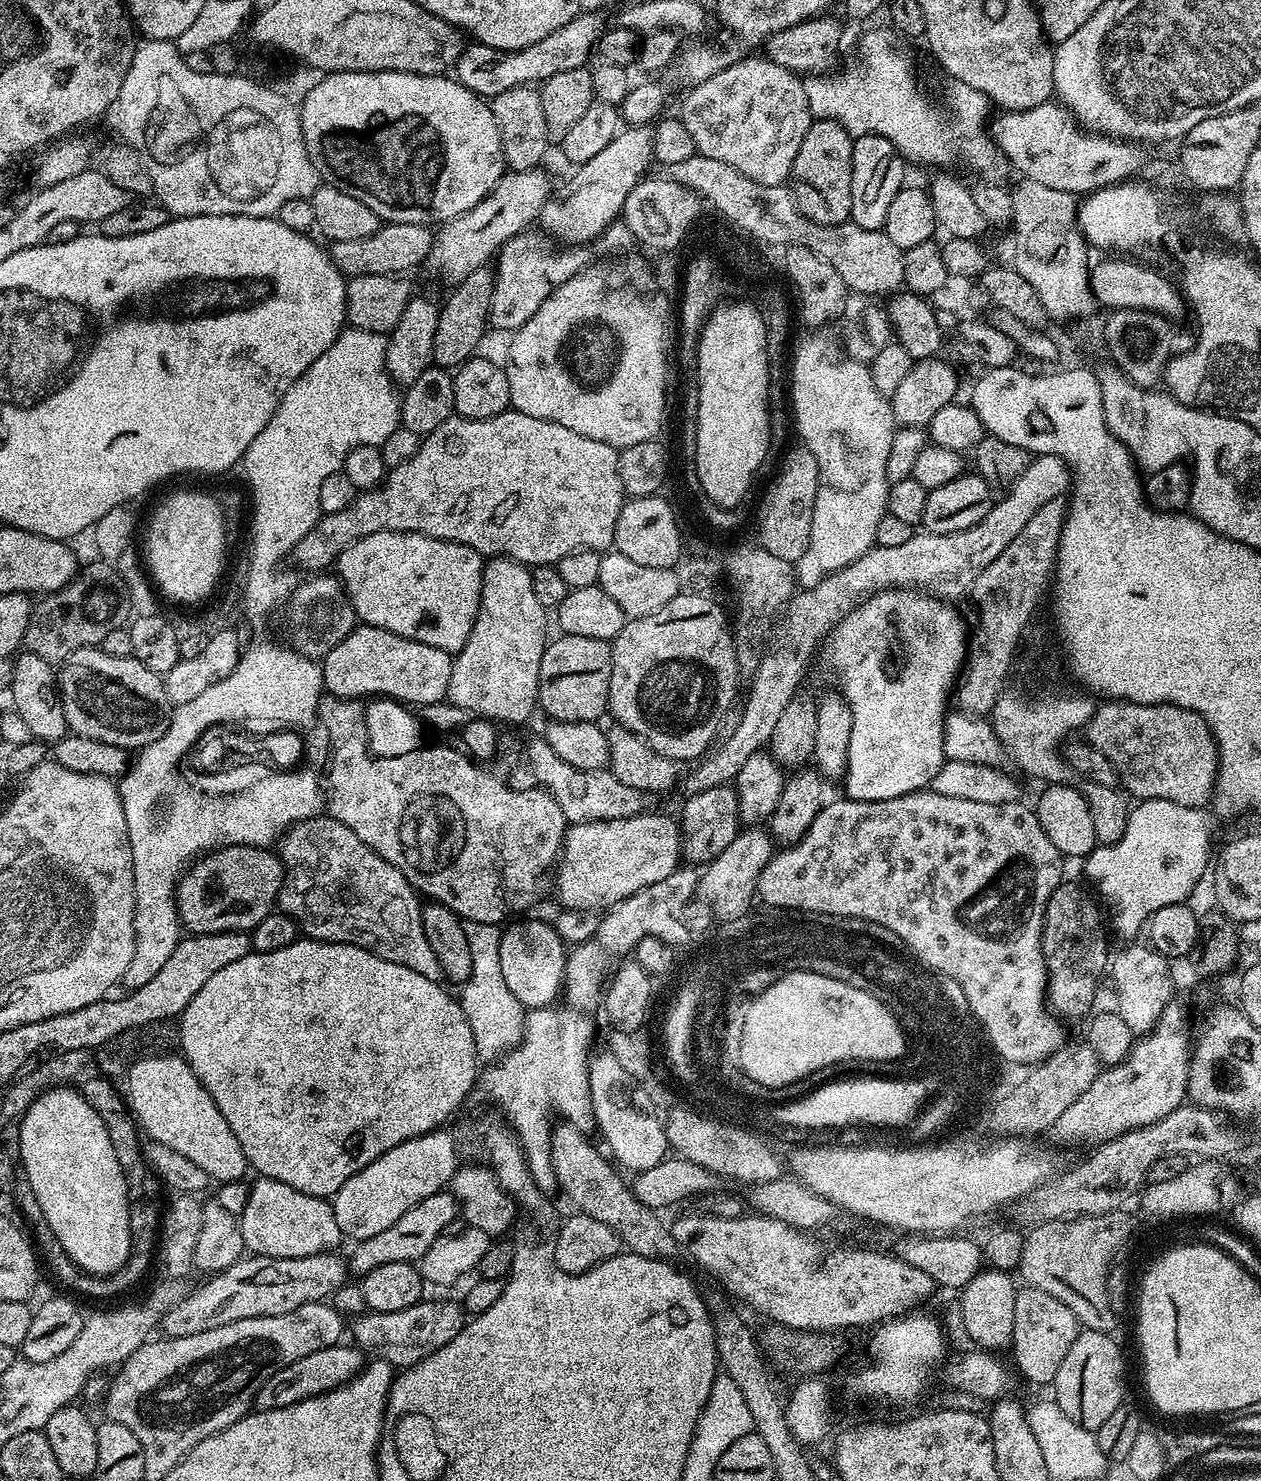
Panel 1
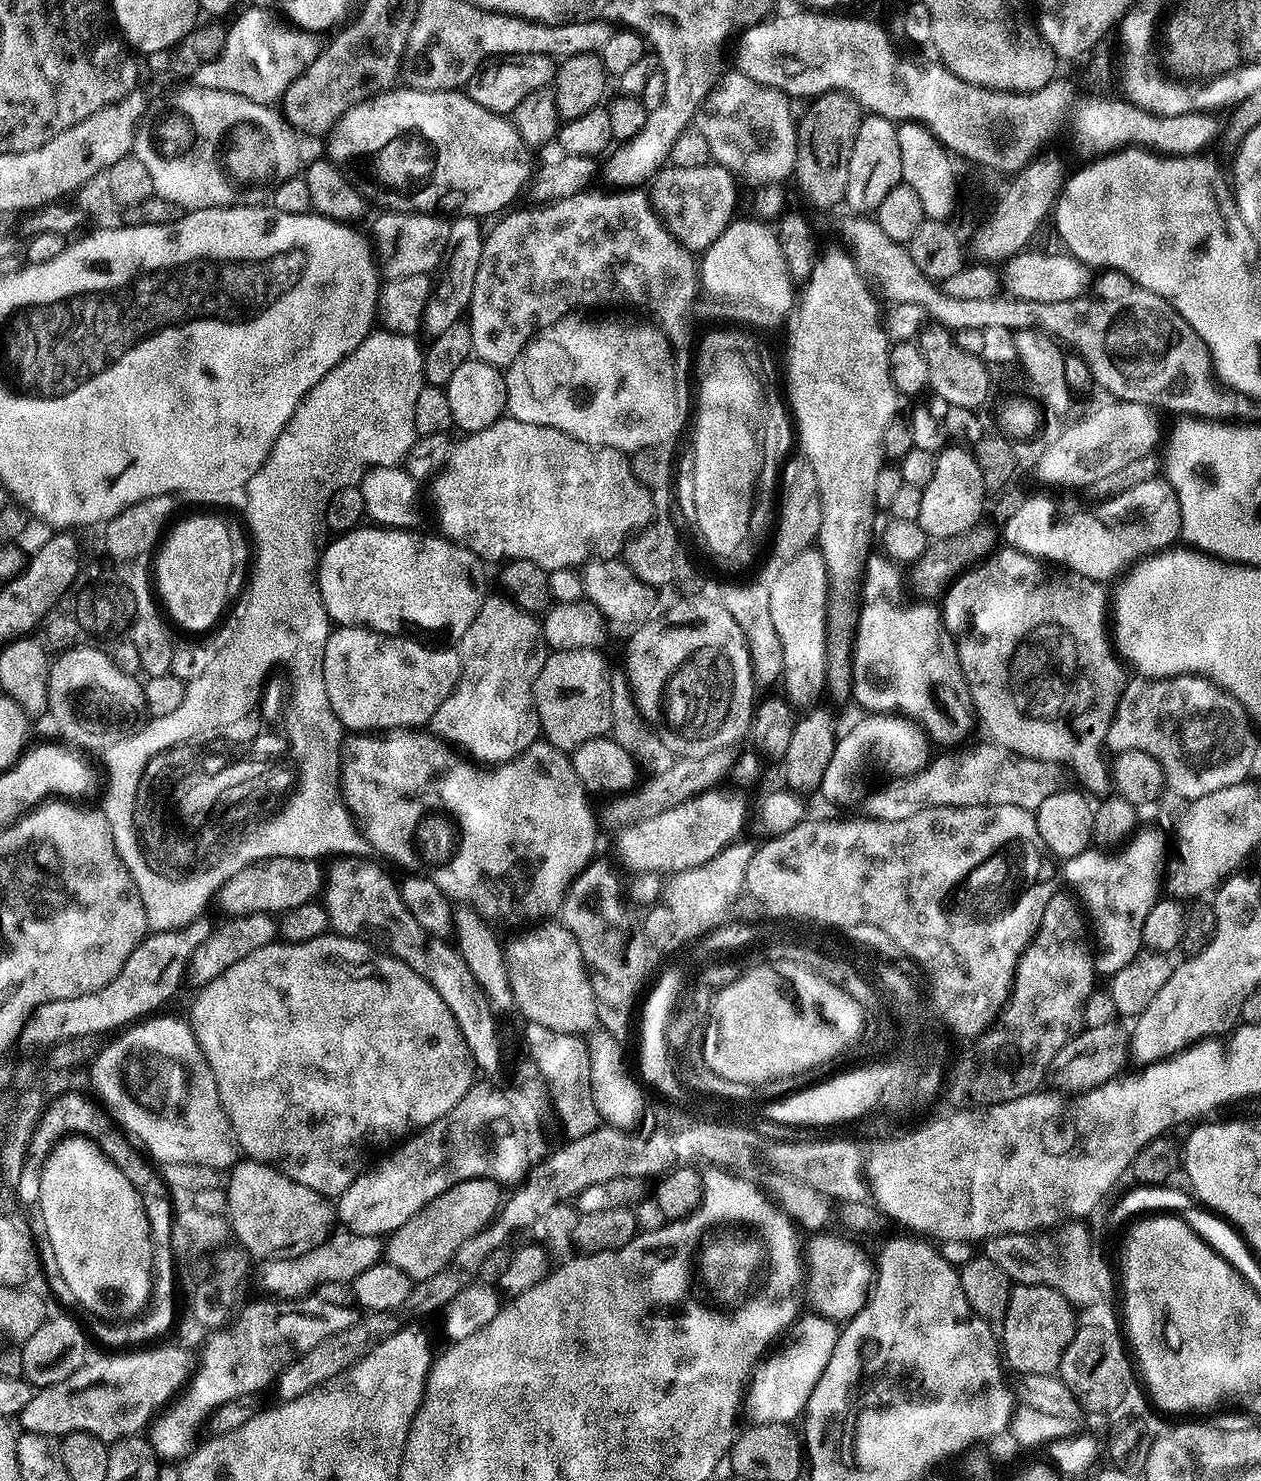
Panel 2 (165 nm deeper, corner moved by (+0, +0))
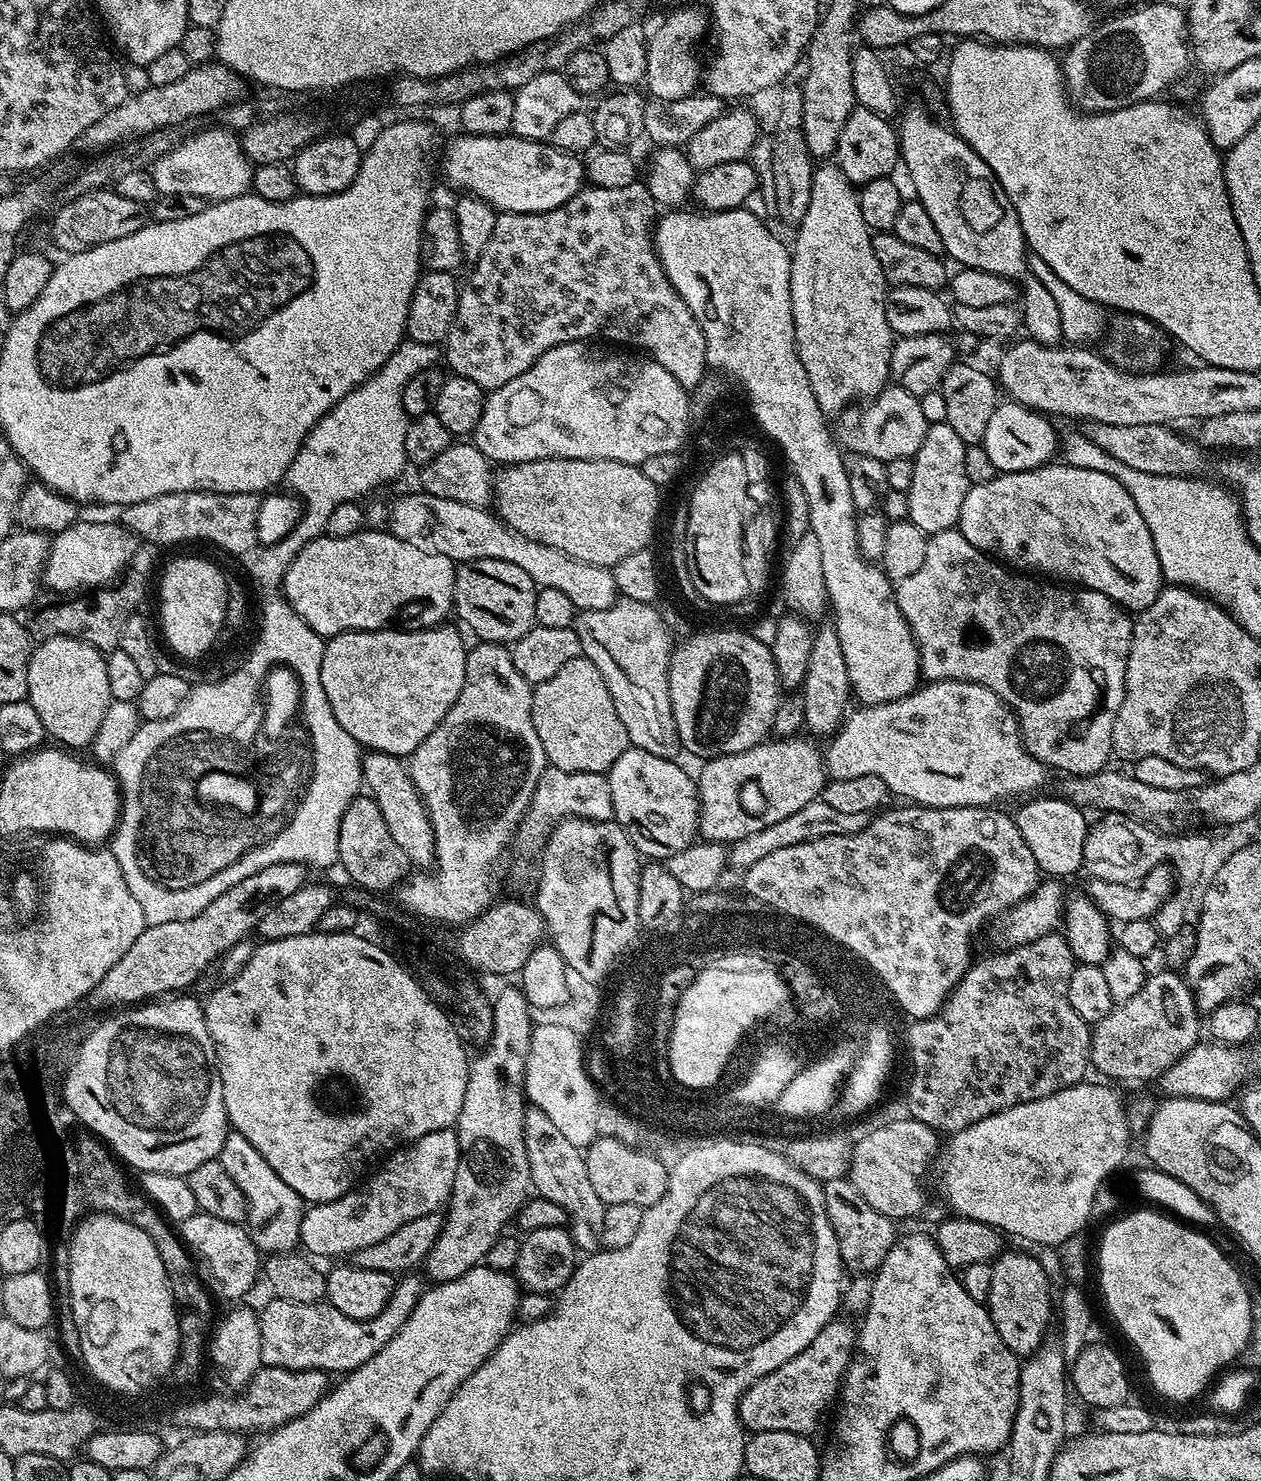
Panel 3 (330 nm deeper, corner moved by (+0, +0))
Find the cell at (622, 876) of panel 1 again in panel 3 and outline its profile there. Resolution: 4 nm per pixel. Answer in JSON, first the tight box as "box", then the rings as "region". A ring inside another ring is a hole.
{"box":[698,735,826,846],"region":[[[803,735],[787,738],[772,738],[750,750],[742,750],[738,754],[713,756],[708,764],[698,772],[698,791],[700,794],[700,826],[699,835],[713,844],[731,846],[736,841],[746,838],[746,834],[754,834],[757,830],[766,830],[766,826],[774,826],[774,822],[782,822],[782,818],[790,818],[794,810],[802,810],[810,801],[823,793],[826,783],[826,769],[821,749],[811,744],[811,739],[804,740]]]}

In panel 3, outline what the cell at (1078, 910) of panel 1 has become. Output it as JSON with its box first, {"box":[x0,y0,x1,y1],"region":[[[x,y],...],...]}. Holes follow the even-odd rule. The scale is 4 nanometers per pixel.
{"box":[907,931,1092,1134],"region":[[[1059,931],[1048,932],[1044,936],[1034,938],[1032,942],[1026,942],[1017,948],[996,950],[993,953],[993,956],[988,956],[985,960],[977,959],[973,963],[968,973],[956,983],[954,991],[935,1014],[926,1017],[925,1020],[912,1020],[909,1023],[908,1060],[912,1063],[912,1077],[908,1080],[911,1086],[908,1092],[907,1115],[913,1120],[936,1129],[937,1133],[940,1134],[961,1132],[966,1130],[966,1126],[970,1126],[990,1114],[998,1114],[1015,1104],[1046,1098],[1058,1090],[1081,1083],[1087,1077],[1084,1075],[1090,1072],[1092,1028],[1082,1018],[1078,1018],[1074,1006],[1070,1006],[1070,994],[1068,993],[1070,990],[1070,974],[1074,974],[1078,961],[1076,955],[1070,950],[1067,938]],[[990,1032],[994,1032],[994,1034],[998,1032],[1000,1038],[992,1038]],[[996,1040],[1000,1040],[1000,1042],[996,1042]],[[966,1068],[980,1068],[982,1072],[978,1076],[968,1076]],[[958,1070],[960,1070],[960,1076],[958,1076]]]}

